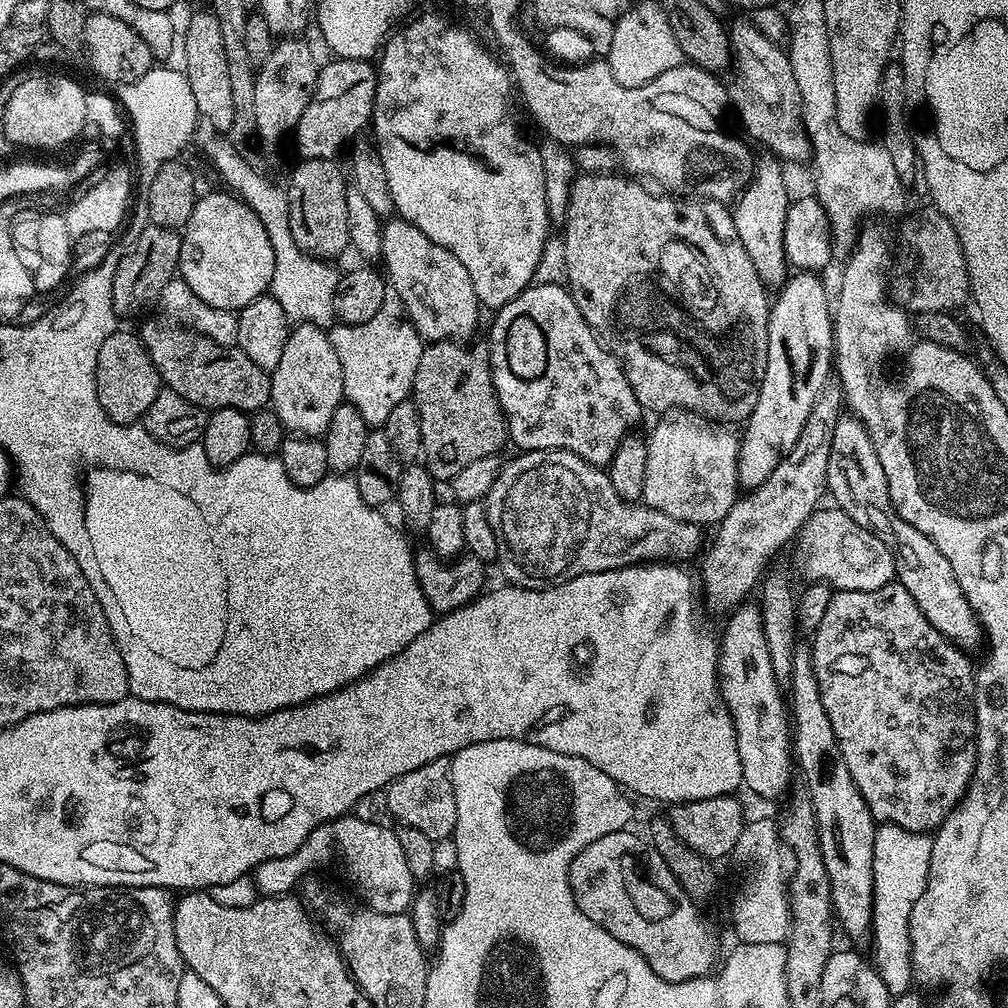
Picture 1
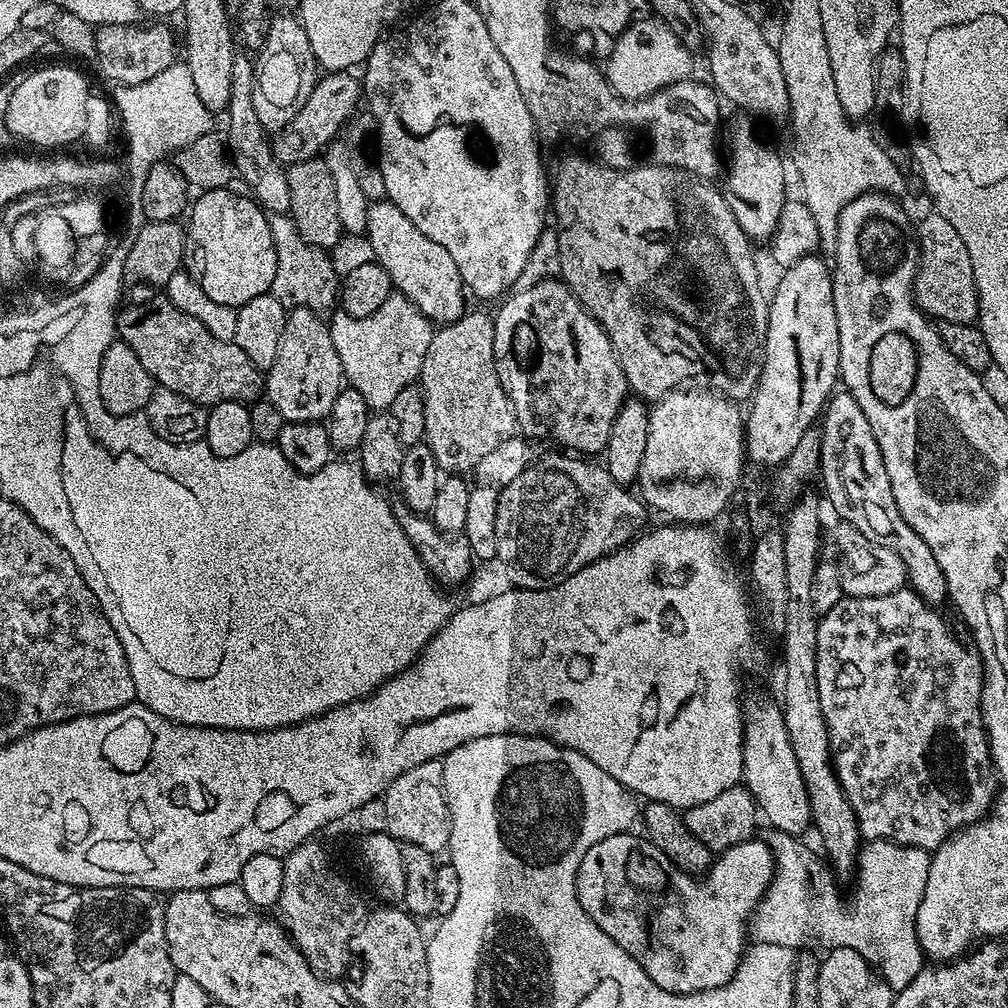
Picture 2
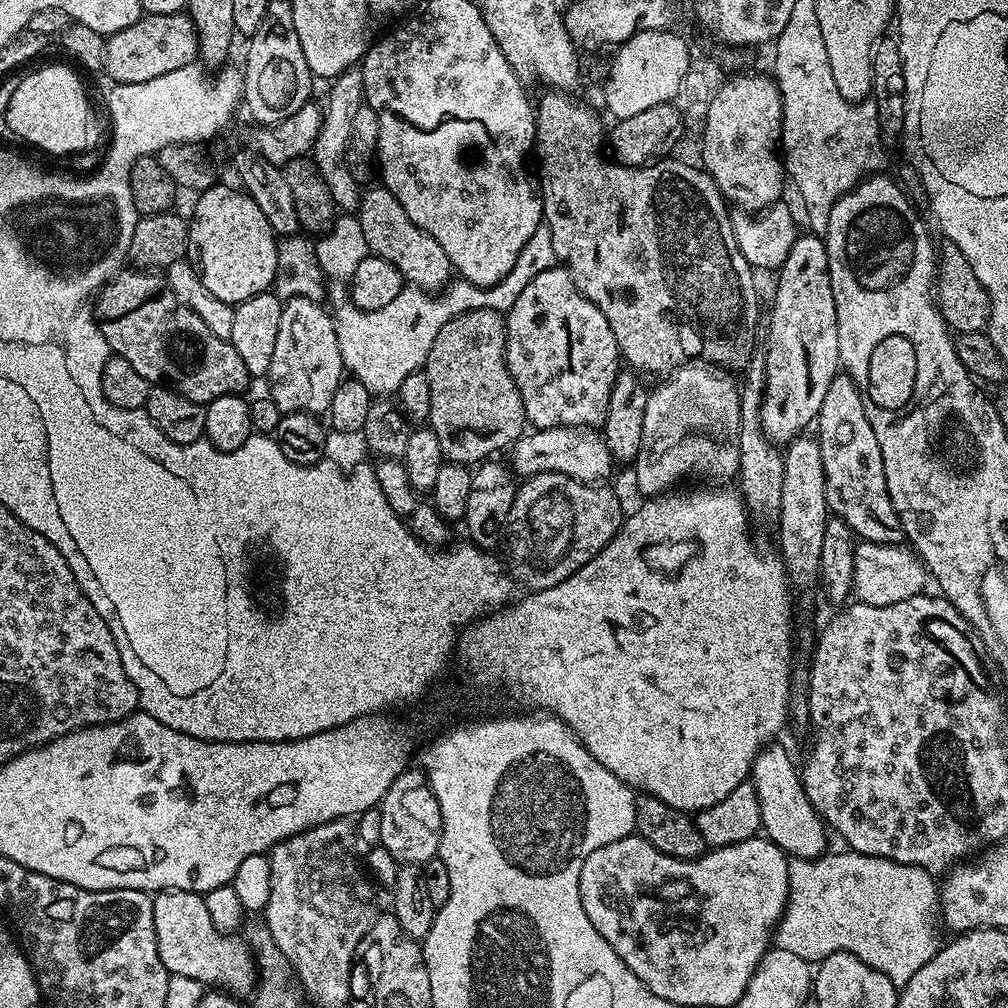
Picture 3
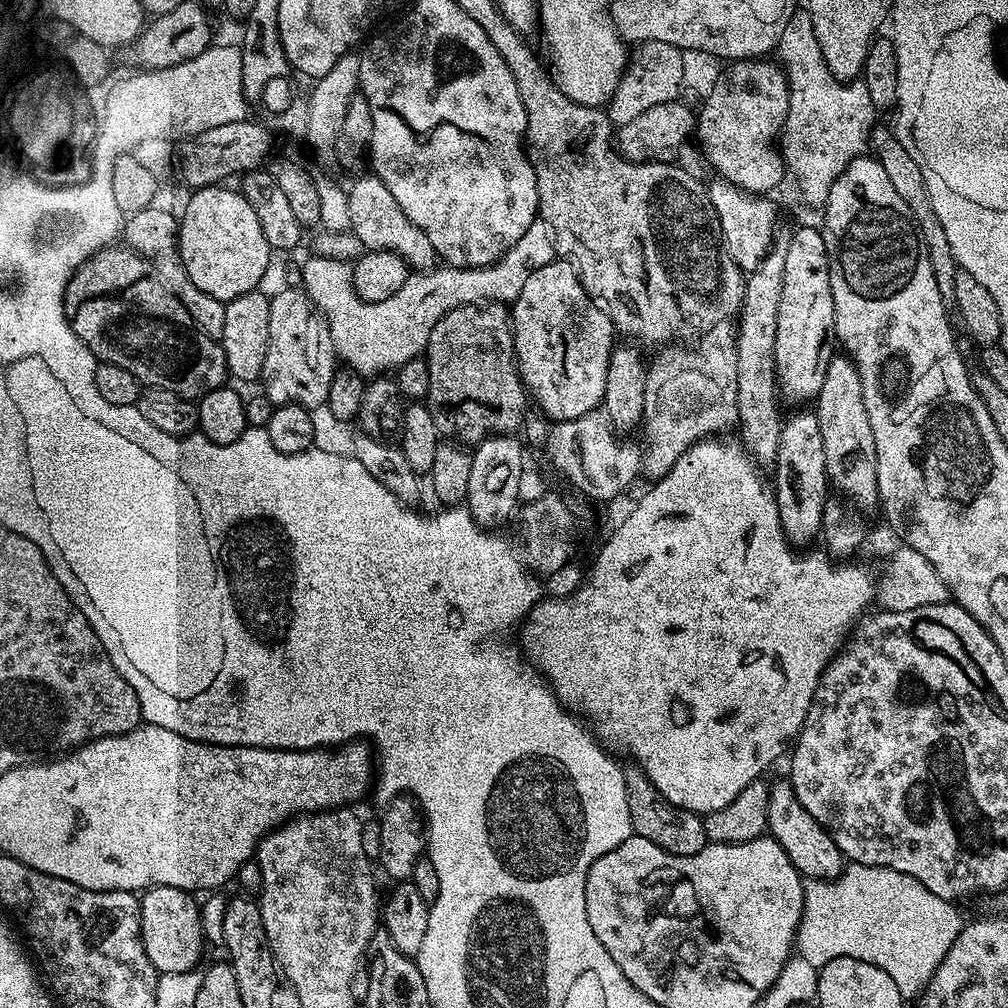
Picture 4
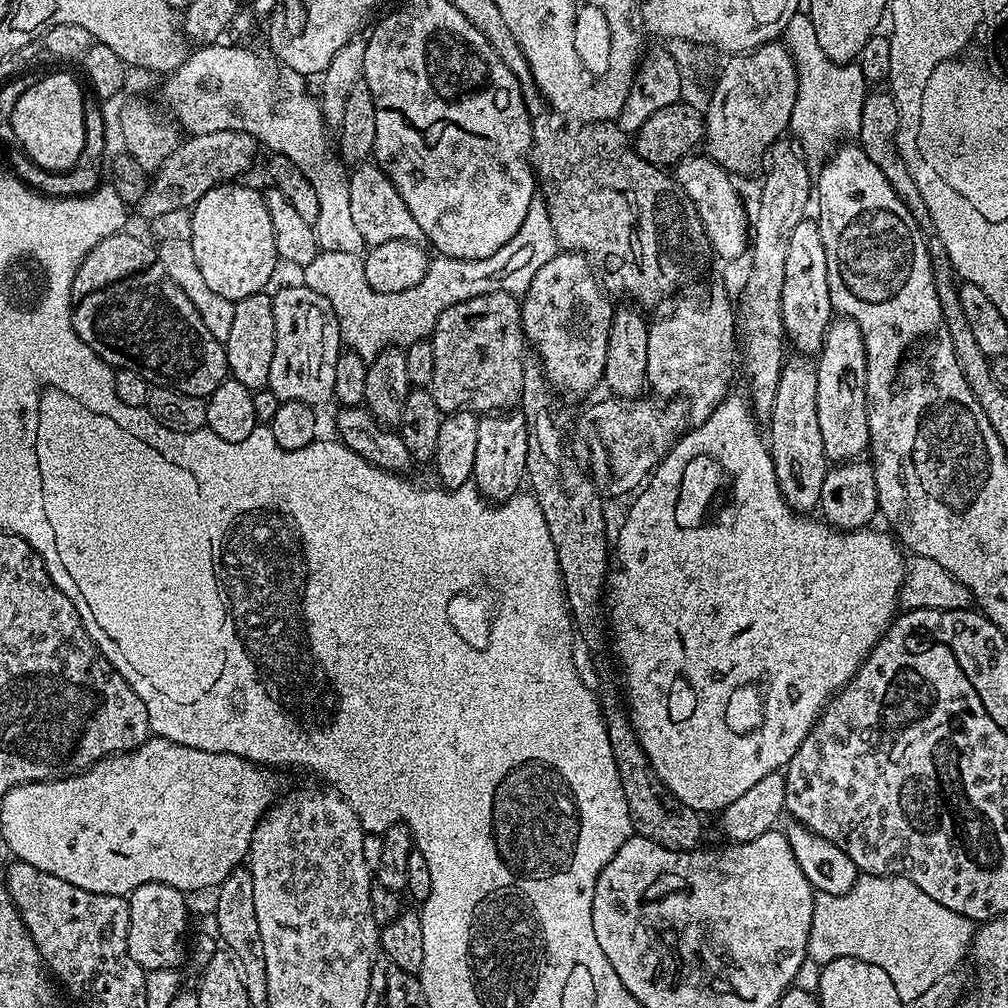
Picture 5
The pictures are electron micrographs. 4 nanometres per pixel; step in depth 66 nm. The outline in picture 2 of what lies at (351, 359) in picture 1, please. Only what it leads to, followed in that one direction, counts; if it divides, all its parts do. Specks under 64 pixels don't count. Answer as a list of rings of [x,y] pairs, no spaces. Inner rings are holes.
[[[393,291],[392,296],[366,318],[354,318],[342,310],[333,311],[327,325],[330,342],[334,342],[334,350],[338,350],[343,379],[347,387],[358,390],[358,394],[366,398],[369,410],[387,410],[401,390],[419,381],[434,325],[400,292]]]

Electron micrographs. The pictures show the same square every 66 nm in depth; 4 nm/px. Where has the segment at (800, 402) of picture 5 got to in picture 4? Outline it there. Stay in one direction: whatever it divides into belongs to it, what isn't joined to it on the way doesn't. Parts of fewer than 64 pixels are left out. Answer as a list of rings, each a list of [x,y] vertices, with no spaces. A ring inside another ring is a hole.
[[[796,410],[792,417],[785,419],[780,425],[780,437],[778,438],[778,458],[774,465],[774,473],[776,472],[776,484],[774,480],[774,491],[776,494],[776,505],[778,506],[778,518],[782,522],[782,530],[786,534],[788,543],[795,546],[797,549],[804,550],[809,547],[808,544],[812,539],[817,539],[820,536],[820,527],[822,526],[822,514],[824,513],[824,507],[826,502],[830,498],[830,481],[826,474],[826,450],[822,450],[822,430],[818,426],[818,418],[815,411],[812,410]]]

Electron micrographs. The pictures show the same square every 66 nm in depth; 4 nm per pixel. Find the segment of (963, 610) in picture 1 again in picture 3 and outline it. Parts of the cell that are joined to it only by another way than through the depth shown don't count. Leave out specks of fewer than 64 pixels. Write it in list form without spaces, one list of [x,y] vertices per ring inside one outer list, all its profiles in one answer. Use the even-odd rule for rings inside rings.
[[[837,374],[834,378],[830,390],[826,390],[822,410],[814,424],[815,427],[820,427],[818,439],[822,450],[822,470],[826,478],[826,502],[831,515],[847,522],[861,541],[870,544],[900,544],[905,539],[905,534],[898,514],[890,502],[890,494],[886,490],[886,470],[882,466],[882,450],[878,446],[874,426],[866,414],[866,406],[862,404],[862,394],[849,376]]]

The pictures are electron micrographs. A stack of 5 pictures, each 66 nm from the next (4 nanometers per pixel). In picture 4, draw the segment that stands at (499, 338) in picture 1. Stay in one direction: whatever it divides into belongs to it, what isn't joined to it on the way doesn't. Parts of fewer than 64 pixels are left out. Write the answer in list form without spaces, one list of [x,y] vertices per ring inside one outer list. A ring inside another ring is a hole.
[[[554,258],[546,266],[542,266],[542,270],[534,270],[534,274],[530,274],[530,278],[526,282],[526,286],[522,286],[522,294],[518,294],[518,298],[513,300],[510,305],[512,314],[512,333],[514,334],[514,346],[516,347],[516,365],[520,368],[520,379],[524,381],[525,389],[537,404],[539,411],[543,413],[549,421],[559,422],[562,420],[573,420],[574,418],[582,418],[582,414],[590,414],[597,411],[604,403],[604,395],[606,394],[606,368],[610,366],[610,354],[614,347],[614,329],[612,319],[608,317],[607,312],[597,301],[589,296],[588,291],[582,286],[580,275],[576,273],[576,266],[571,260],[561,260]]]

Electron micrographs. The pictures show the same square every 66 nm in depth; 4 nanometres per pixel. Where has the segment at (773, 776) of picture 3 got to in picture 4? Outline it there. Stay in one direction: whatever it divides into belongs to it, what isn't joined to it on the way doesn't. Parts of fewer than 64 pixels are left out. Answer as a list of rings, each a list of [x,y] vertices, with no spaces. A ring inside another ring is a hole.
[[[787,779],[780,780],[775,785],[769,787],[770,806],[768,807],[768,826],[767,831],[773,840],[786,850],[786,858],[801,874],[801,877],[811,880],[835,880],[846,867],[844,853],[838,850],[834,838],[798,802],[794,794],[791,783]]]

